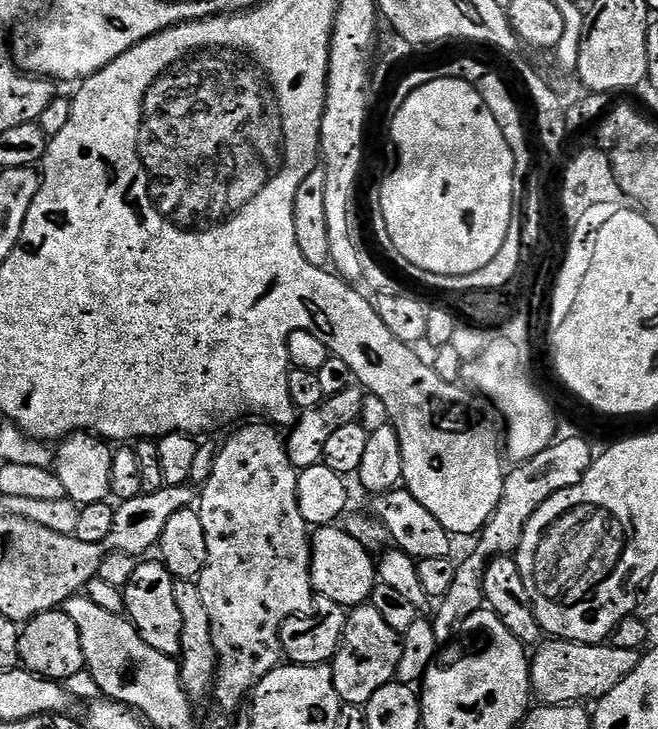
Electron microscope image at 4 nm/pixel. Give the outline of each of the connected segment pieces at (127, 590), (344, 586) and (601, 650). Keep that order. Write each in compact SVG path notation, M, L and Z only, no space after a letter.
M159 559L147 560L137 563L130 582L122 589L126 615L142 634L146 646L154 646L158 654L176 658L182 646L182 613L178 610L178 598L174 598L176 580Z
M340 526L316 528L311 537L313 589L323 599L333 600L346 610L369 603L378 583L378 568L374 563L373 553L354 542L354 538L350 538L350 534L346 534Z
M545 639L530 656L533 697L544 706L599 701L636 669L640 658L640 652L615 648L610 642L575 644L573 640Z

